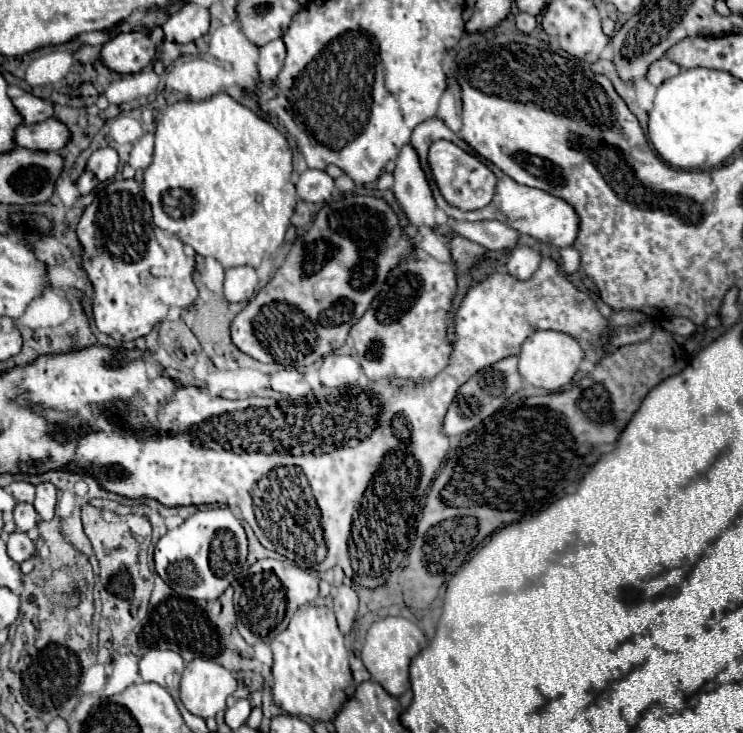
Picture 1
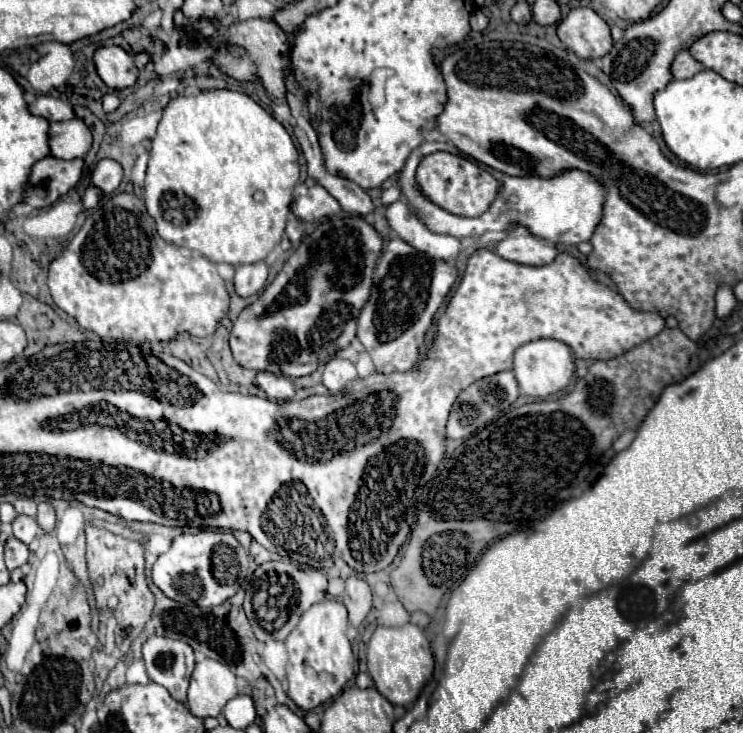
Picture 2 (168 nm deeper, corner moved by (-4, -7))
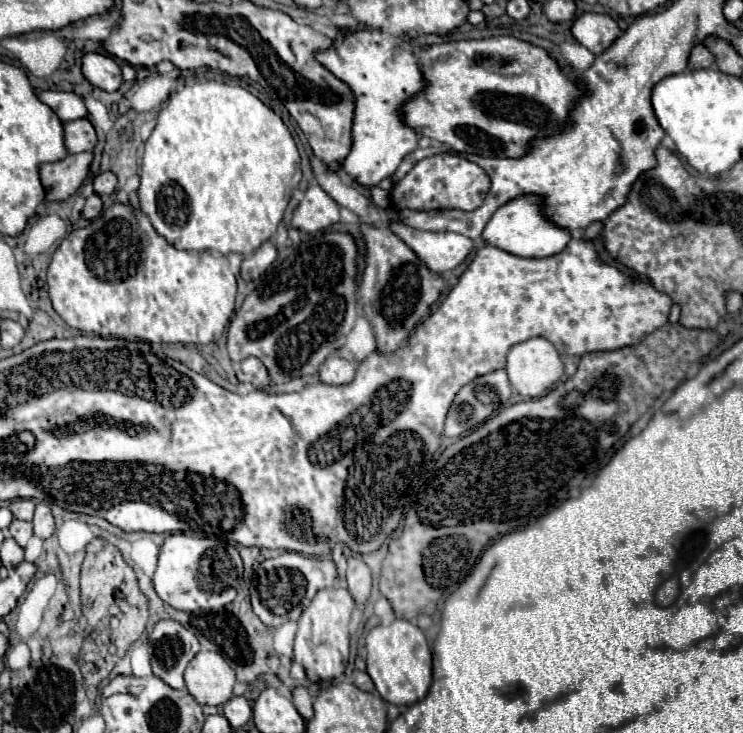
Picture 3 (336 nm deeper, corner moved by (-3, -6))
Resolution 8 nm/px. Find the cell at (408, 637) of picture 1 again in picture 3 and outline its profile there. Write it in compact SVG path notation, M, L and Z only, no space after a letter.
M395 620L389 626L375 626L367 634L367 674L383 700L395 706L409 706L425 698L431 686L431 650L419 626L409 620Z

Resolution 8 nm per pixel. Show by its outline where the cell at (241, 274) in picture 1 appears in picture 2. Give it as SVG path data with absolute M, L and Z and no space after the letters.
M266 261L236 267L236 277L234 277L236 293L240 297L250 297L250 295L260 293L266 287L266 277L268 277L268 263Z

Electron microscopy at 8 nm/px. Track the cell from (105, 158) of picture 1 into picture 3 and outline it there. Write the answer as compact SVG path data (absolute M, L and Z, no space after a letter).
M101 172L95 180L93 180L93 188L99 196L103 194L113 194L117 190L117 176L113 172Z

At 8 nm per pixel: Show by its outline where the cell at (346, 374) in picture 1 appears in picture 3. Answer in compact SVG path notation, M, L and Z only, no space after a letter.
M329 356L325 364L321 366L321 382L325 384L349 384L353 380L357 366L345 358L339 356Z

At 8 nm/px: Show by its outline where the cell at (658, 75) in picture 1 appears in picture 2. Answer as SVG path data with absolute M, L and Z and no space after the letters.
M682 49L678 53L678 57L674 59L674 65L672 65L672 75L674 79L688 79L692 75L696 75L698 71L702 71L704 65L700 61L696 61L688 49Z

